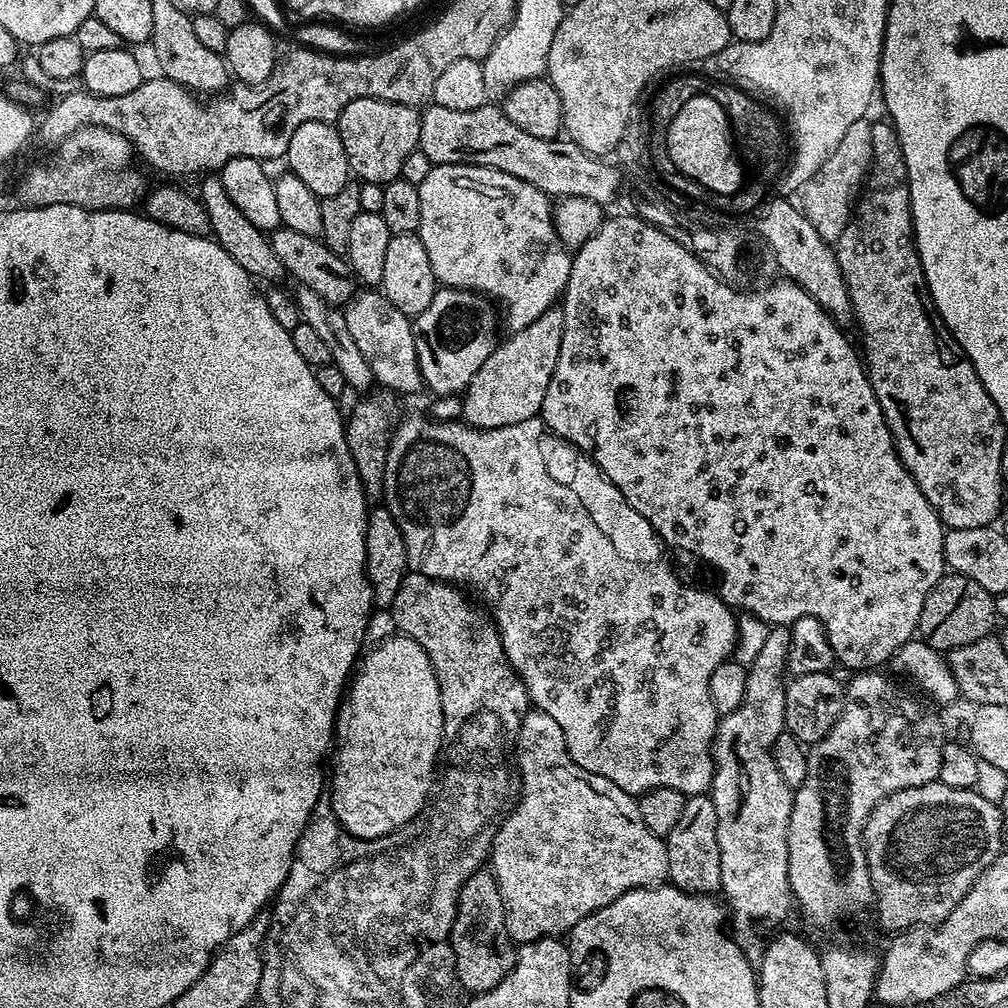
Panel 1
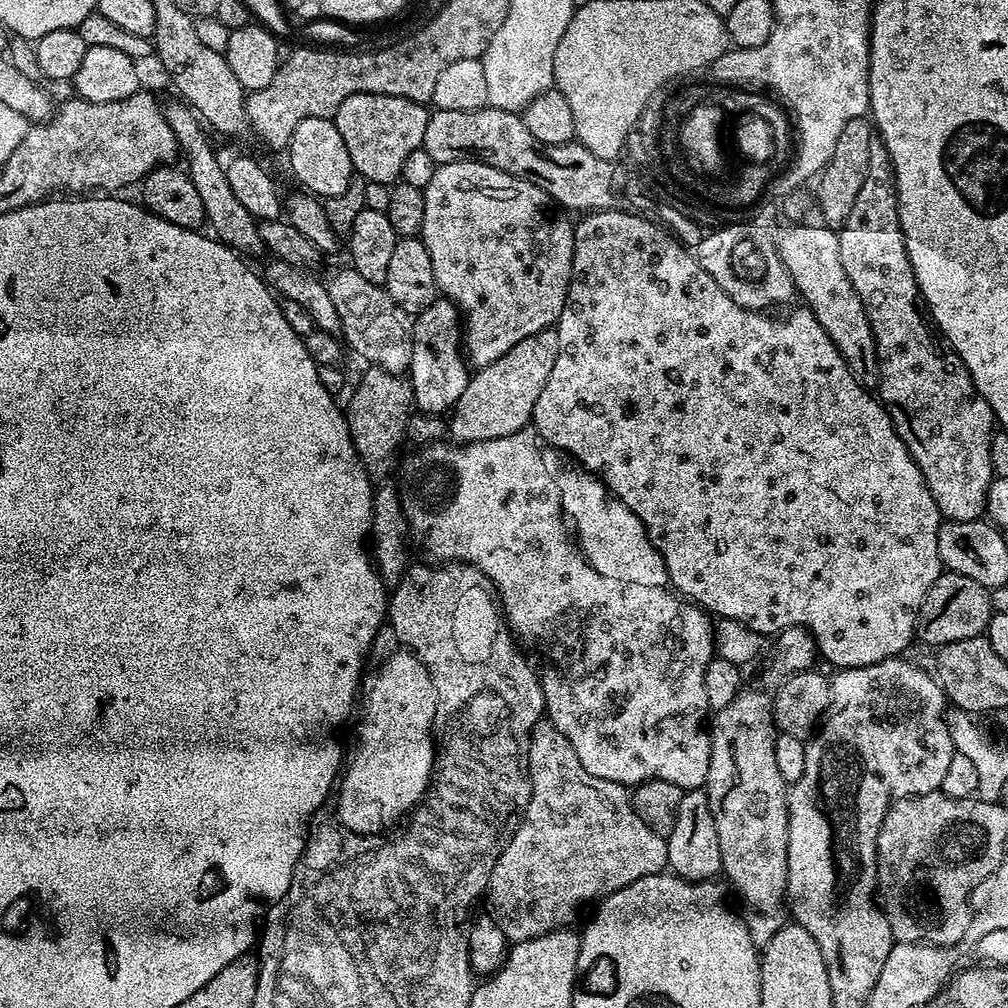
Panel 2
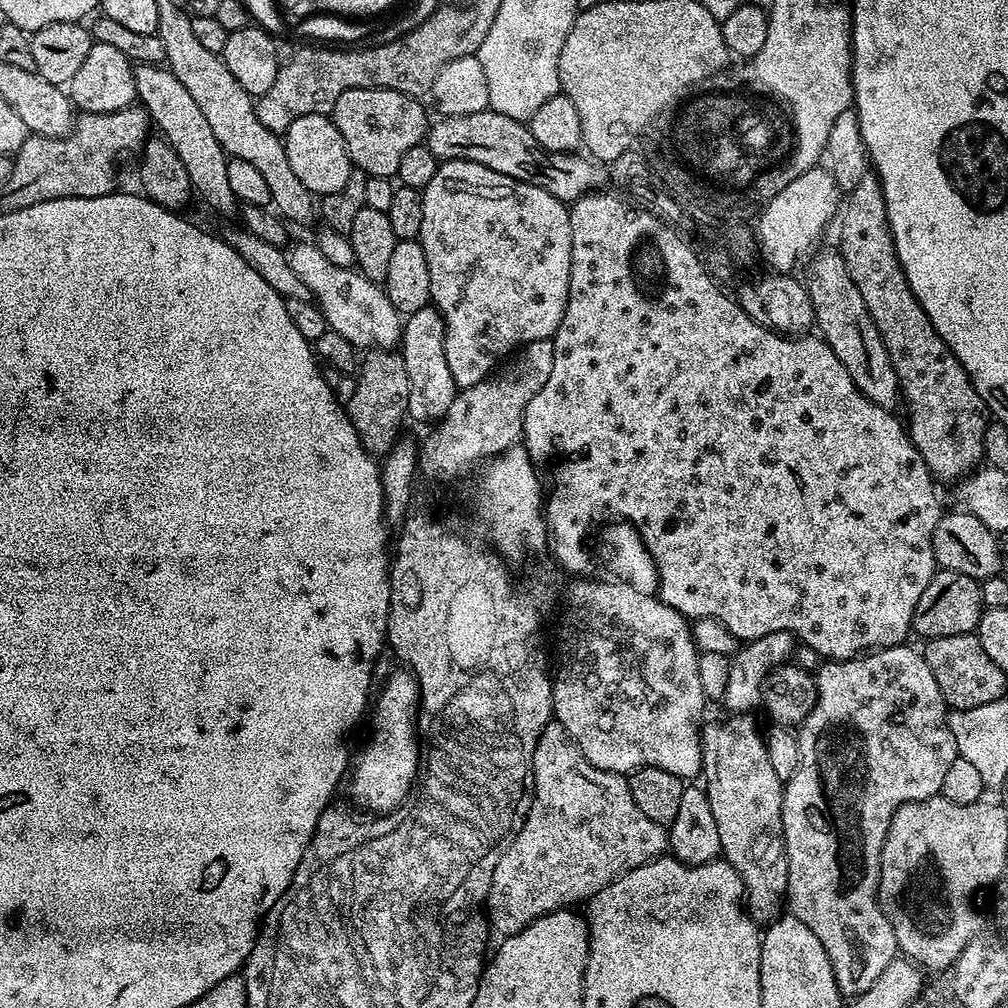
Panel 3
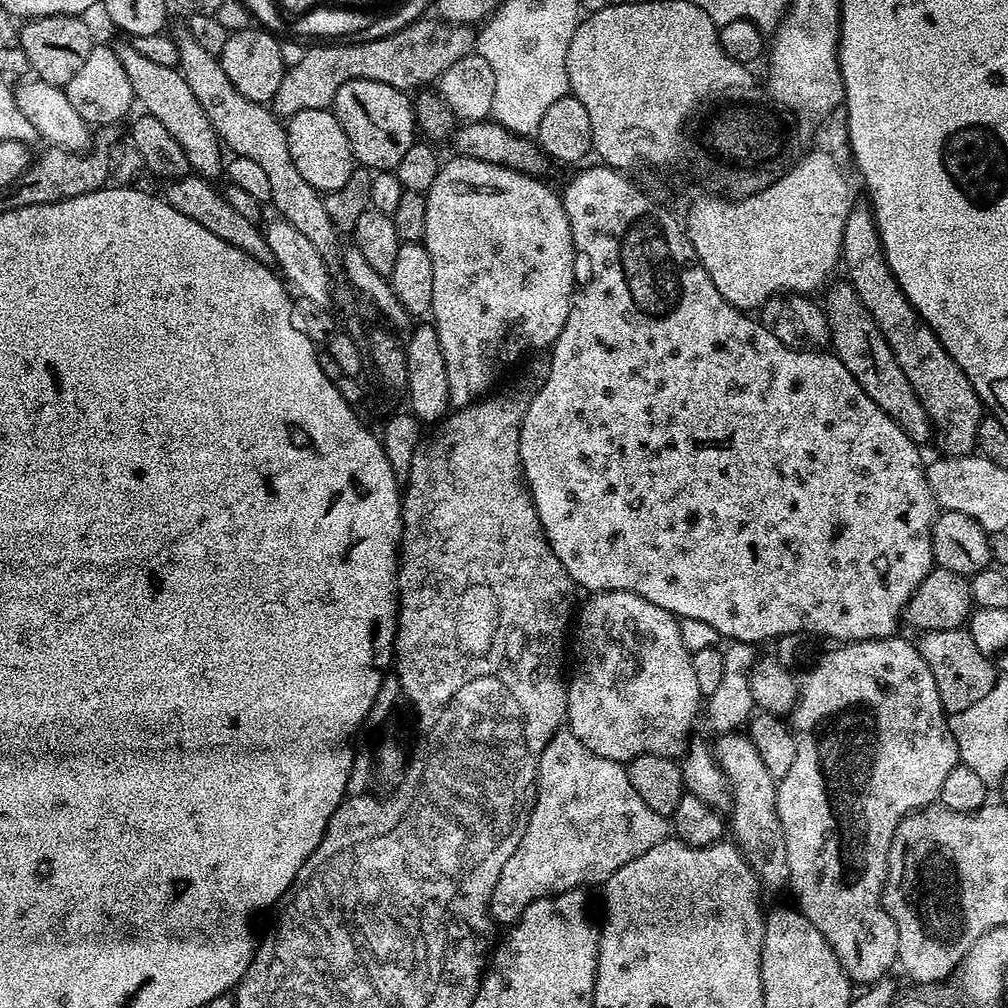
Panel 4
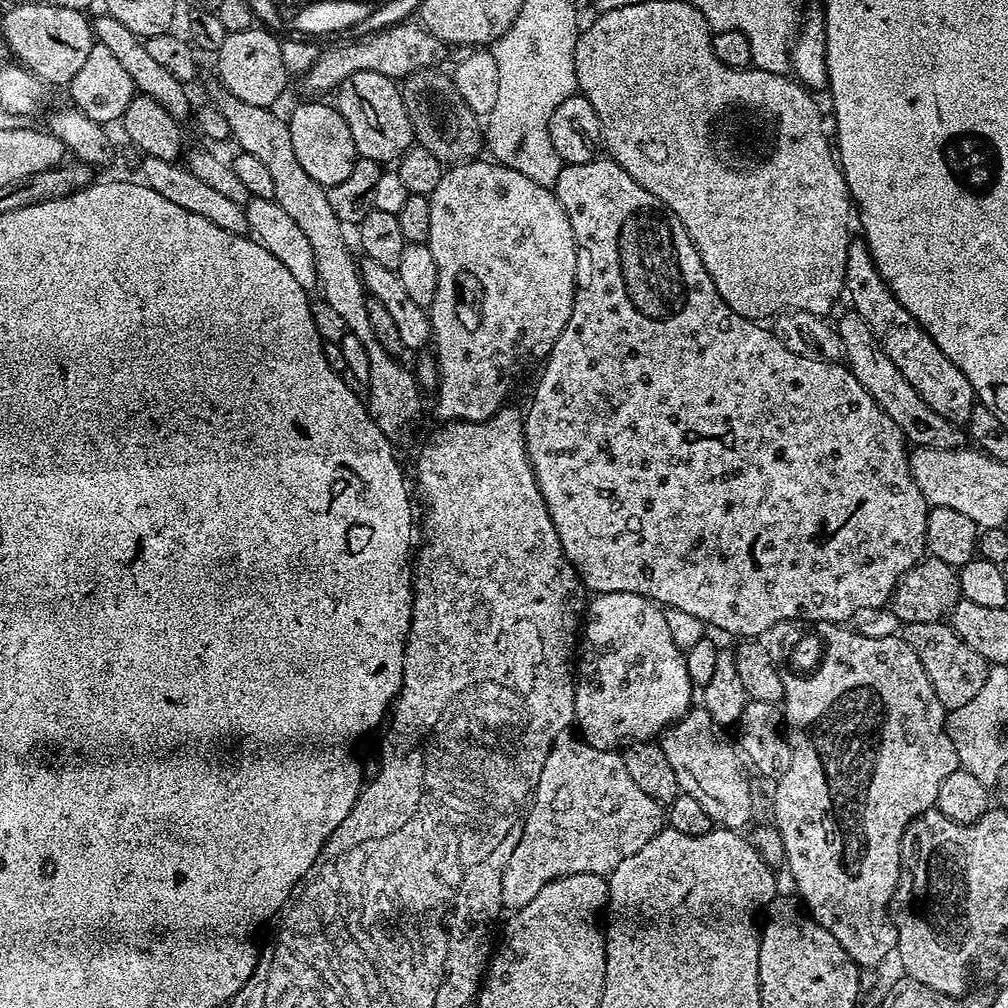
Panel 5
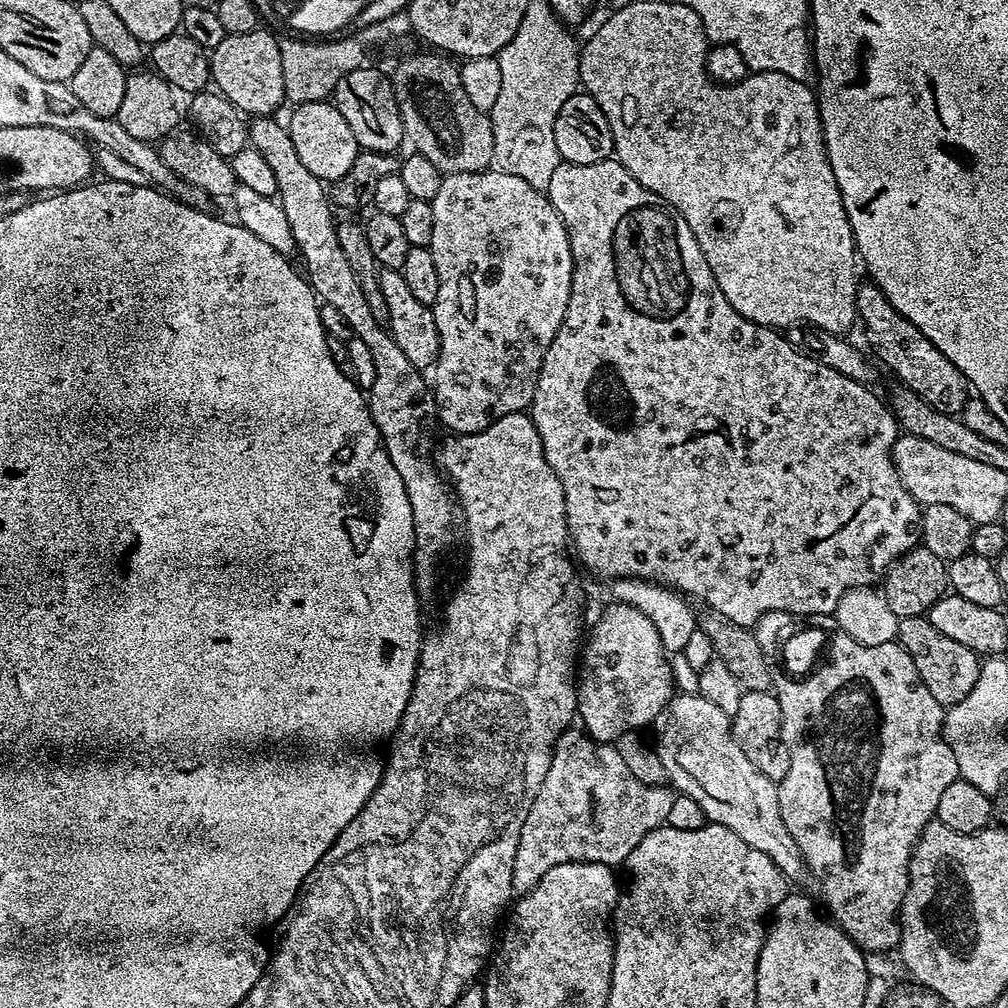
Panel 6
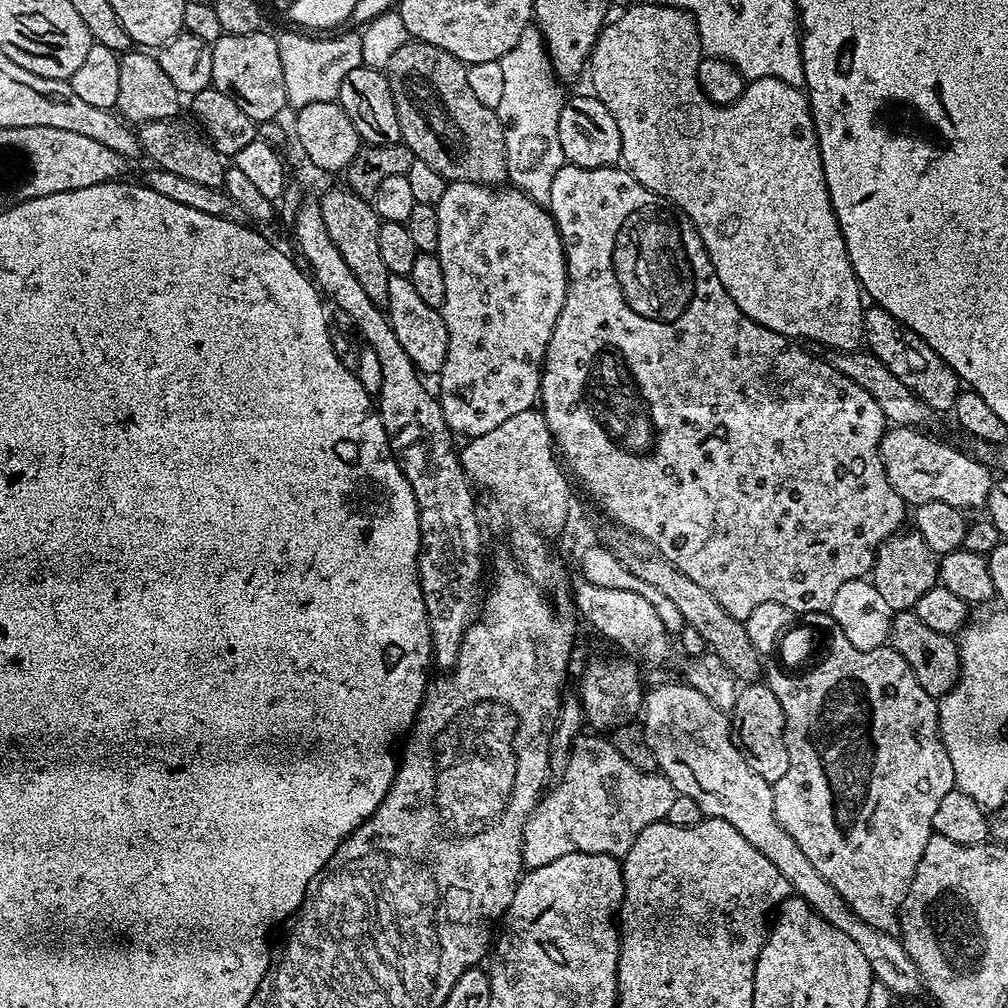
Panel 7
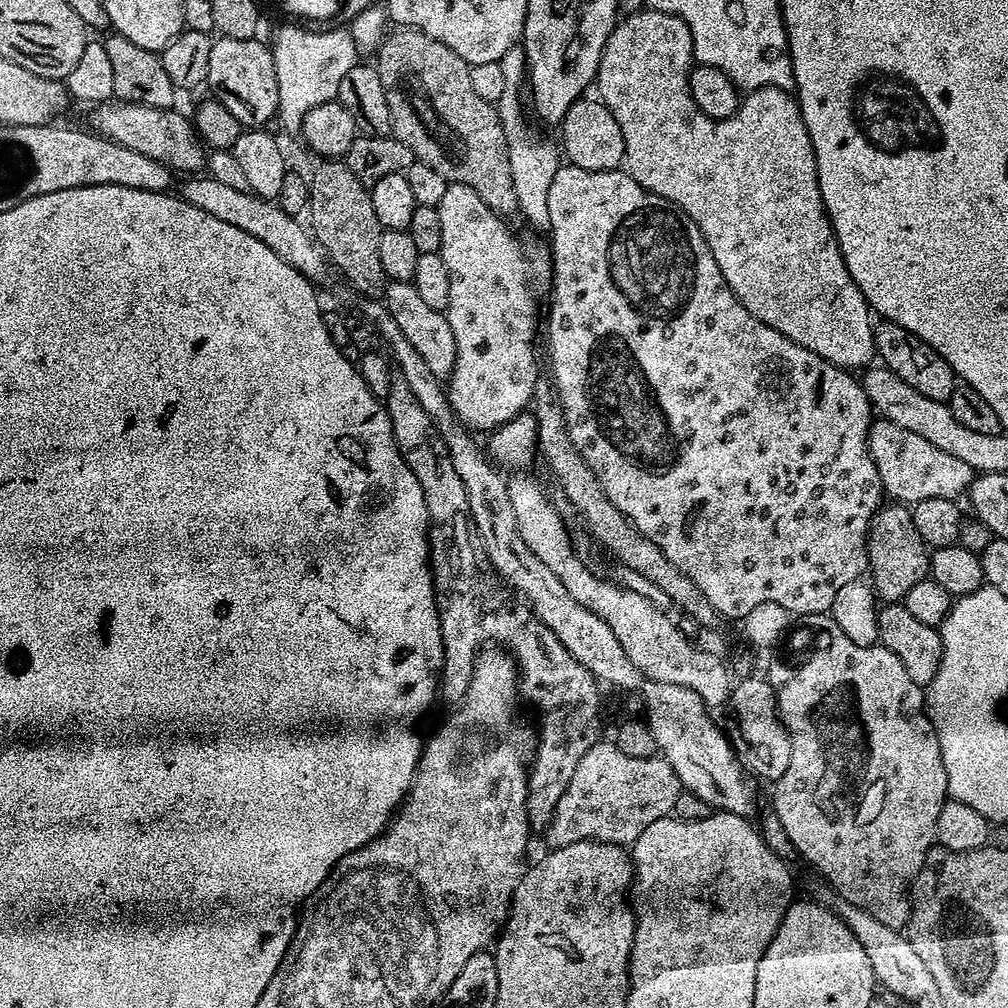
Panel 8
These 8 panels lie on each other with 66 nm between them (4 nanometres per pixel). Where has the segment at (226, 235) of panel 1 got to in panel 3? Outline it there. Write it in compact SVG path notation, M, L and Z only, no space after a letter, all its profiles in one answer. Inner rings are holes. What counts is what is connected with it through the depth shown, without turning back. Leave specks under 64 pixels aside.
M138 64L134 67L134 82L139 103L147 108L148 116L161 137L174 146L174 154L182 158L182 166L186 166L186 174L190 174L192 191L201 196L220 216L228 216L237 211L238 201L234 190L230 190L230 181L226 166L230 159L222 150L218 138L214 138L210 130L210 122L206 122L202 109L194 103L194 98L174 78L167 66L159 64Z

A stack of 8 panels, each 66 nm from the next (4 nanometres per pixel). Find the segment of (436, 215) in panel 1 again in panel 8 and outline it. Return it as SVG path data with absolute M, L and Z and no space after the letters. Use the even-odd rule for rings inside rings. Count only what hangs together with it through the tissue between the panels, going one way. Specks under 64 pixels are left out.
M449 184L446 194L442 194L442 202L439 206L440 217L442 218L442 246L440 247L440 257L442 262L446 262L446 270L450 270L450 302L448 303L447 318L450 322L450 330L454 330L454 346L456 347L456 357L452 373L446 378L446 391L448 401L454 410L456 417L461 420L465 428L475 430L477 433L491 433L493 430L501 428L506 422L510 422L515 416L519 416L531 405L532 395L536 389L536 382L541 375L536 366L536 283L540 280L543 272L547 273L550 268L549 261L536 248L527 248L524 244L519 244L512 237L512 232L507 228L505 221L496 215L470 186L461 184Z

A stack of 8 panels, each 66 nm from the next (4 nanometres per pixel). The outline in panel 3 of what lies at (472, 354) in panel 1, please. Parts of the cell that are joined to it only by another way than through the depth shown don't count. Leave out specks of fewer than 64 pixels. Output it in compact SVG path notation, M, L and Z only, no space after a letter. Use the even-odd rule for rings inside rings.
M429 306L417 312L407 313L398 351L406 362L406 378L410 378L408 416L412 420L425 422L443 420L454 402L458 389L454 382L454 374L450 374L450 366L446 366L444 317L435 307Z

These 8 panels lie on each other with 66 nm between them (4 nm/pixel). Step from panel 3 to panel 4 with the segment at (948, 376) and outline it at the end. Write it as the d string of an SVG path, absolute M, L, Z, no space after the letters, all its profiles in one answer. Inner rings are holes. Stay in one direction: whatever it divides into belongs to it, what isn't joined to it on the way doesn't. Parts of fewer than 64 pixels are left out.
M853 203L846 218L842 238L842 268L848 271L847 283L854 286L858 298L862 298L862 306L866 306L878 330L882 330L898 366L902 366L902 374L910 378L910 386L914 386L914 394L918 394L932 423L935 443L940 443L939 451L949 456L971 453L976 448L980 418L985 415L986 409L980 403L980 395L974 390L970 378L962 374L958 362L950 358L942 342L932 332L932 327L924 323L898 286L884 257L876 220L867 203Z

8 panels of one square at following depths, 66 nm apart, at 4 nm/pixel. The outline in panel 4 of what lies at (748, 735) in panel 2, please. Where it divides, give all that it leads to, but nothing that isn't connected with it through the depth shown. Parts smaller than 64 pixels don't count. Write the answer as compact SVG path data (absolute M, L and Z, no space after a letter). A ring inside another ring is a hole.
M739 731L717 735L714 755L716 763L727 780L730 789L730 836L744 860L752 868L757 881L768 888L785 887L788 884L788 859L786 838L782 834L782 822L776 813L776 786L778 781L766 770L754 742Z

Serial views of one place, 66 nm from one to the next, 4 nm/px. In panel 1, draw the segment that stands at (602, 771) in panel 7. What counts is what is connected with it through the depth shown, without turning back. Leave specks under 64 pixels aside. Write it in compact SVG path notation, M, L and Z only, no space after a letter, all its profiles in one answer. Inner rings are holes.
M530 710L524 715L516 735L514 764L518 769L519 796L516 807L505 818L504 824L498 830L490 853L490 872L496 877L500 887L502 902L505 906L506 926L513 941L531 942L545 938L563 937L565 934L571 933L572 928L590 914L594 914L600 908L610 906L610 902L614 902L614 898L635 888L654 888L668 880L668 845L661 837L651 833L649 827L644 823L637 797L614 786L614 782L610 782L610 778L602 778L590 770L582 770L582 766L578 766L578 762L574 762L574 758L570 758L566 738L562 738L562 729L559 728L558 722L554 722L554 718L550 718L550 714L539 710Z

